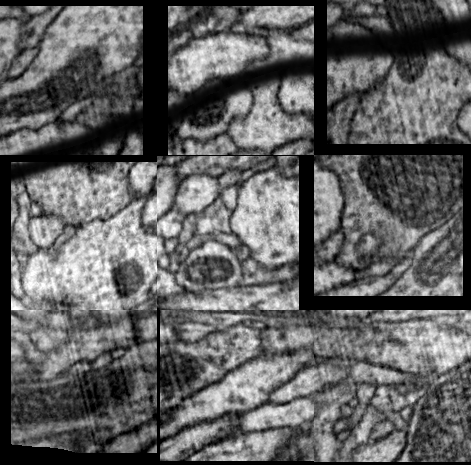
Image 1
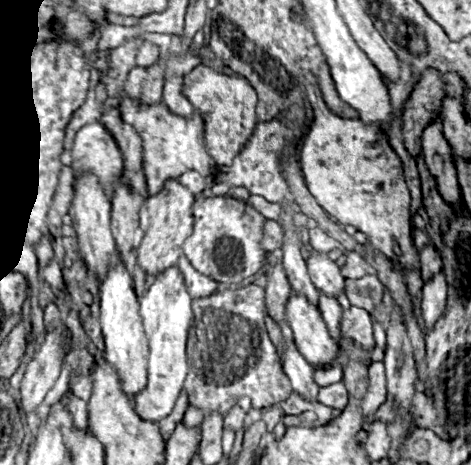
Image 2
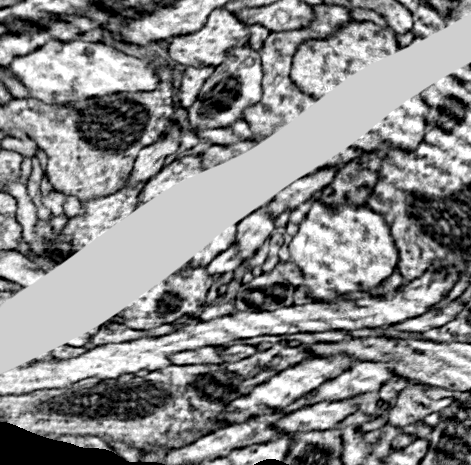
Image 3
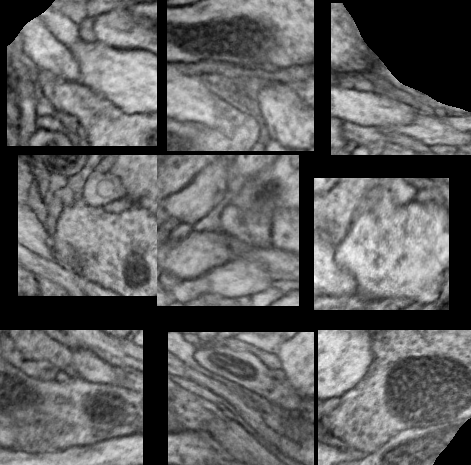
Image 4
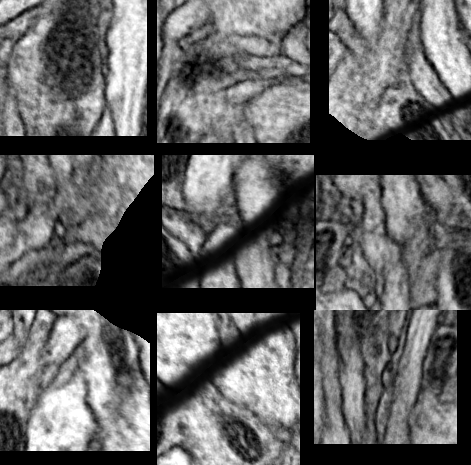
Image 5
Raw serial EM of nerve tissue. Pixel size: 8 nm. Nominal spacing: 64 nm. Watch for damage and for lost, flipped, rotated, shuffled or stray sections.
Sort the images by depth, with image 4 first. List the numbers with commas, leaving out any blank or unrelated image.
4, 1, 3, 5, 2

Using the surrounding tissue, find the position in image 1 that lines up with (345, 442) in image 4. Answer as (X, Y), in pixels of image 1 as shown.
(370, 271)

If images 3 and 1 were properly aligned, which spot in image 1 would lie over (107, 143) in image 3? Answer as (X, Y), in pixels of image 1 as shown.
(93, 167)

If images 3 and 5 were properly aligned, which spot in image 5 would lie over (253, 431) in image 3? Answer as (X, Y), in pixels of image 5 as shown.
(321, 313)

